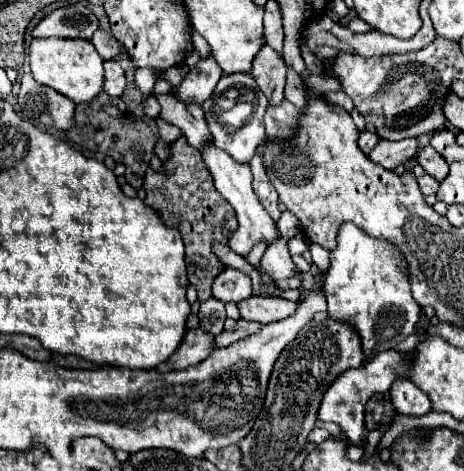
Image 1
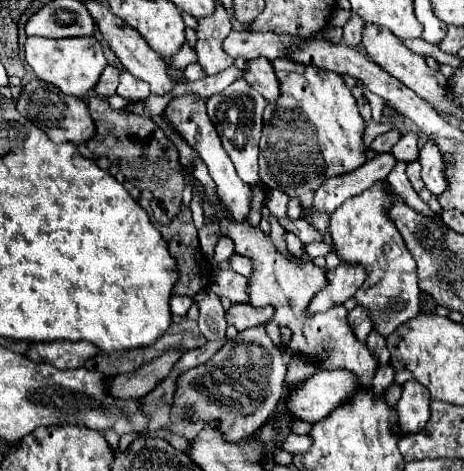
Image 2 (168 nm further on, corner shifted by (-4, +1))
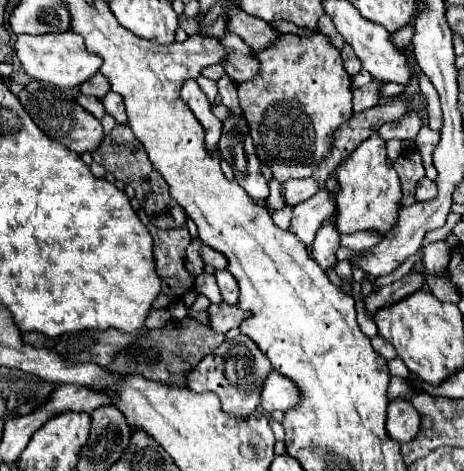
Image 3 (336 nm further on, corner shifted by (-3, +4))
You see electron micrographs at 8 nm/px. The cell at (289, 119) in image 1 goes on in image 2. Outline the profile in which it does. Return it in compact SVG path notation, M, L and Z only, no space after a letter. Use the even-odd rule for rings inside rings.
M257 58L247 62L245 80L267 100L275 102L279 98L279 78L275 76L273 64L267 58Z

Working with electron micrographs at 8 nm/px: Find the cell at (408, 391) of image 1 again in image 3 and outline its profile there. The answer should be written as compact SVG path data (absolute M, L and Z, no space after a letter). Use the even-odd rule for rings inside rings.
M406 399L392 401L388 405L388 419L386 419L386 433L396 443L404 445L412 441L420 431L420 415Z

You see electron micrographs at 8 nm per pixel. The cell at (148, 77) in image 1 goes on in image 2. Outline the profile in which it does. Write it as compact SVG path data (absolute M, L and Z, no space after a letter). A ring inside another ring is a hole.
M121 72L121 82L117 88L117 94L123 98L129 98L129 100L143 100L151 92L147 88L147 82L141 82L139 78L131 76L129 72Z

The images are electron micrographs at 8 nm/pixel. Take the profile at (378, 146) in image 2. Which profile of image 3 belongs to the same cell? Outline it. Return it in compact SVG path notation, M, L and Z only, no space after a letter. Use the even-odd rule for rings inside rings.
M410 111L406 113L406 117L402 121L392 121L390 125L382 125L382 129L378 129L380 137L384 141L390 139L402 139L402 141L414 141L418 131L422 127L422 117L418 111Z

